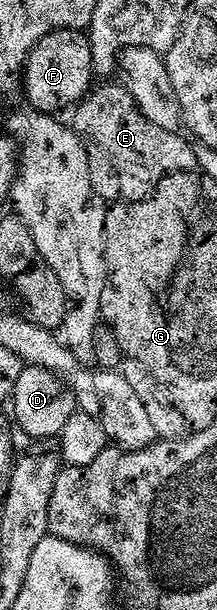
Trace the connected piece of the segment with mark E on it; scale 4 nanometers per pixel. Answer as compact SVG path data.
M123 84L115 85L100 87L97 85L89 89L71 111L73 114L70 125L77 136L84 141L90 164L90 184L94 192L98 192L100 198L112 202L133 202L146 197L156 187L158 180L162 180L167 174L173 174L179 170L197 169L196 146L183 133L158 128L158 124L146 120L134 96L130 96L130 92Z

